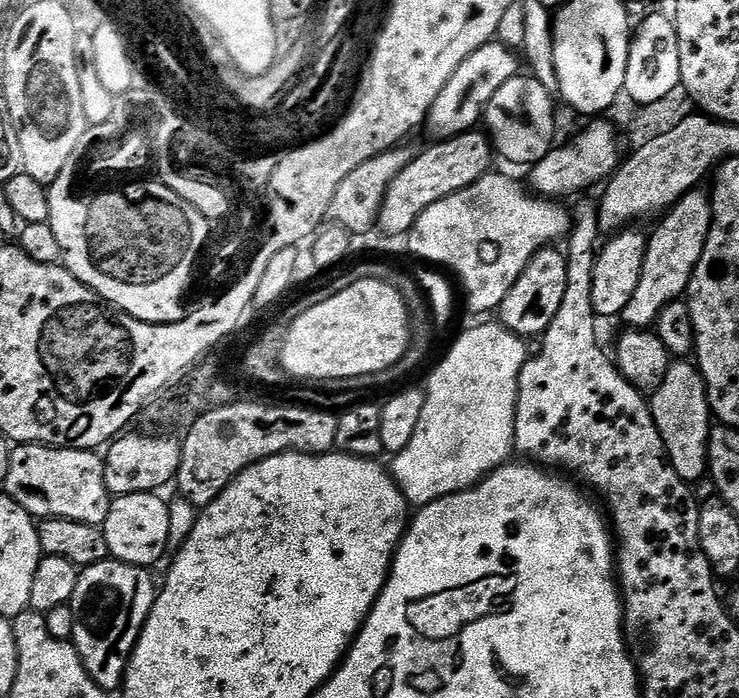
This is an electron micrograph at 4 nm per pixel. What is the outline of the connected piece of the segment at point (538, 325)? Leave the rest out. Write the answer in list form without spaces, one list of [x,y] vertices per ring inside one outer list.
[[[555,247],[541,248],[530,258],[526,270],[510,286],[510,294],[501,302],[498,309],[499,323],[509,328],[515,336],[529,338],[528,336],[543,337],[544,331],[558,314],[558,306],[562,306],[562,297],[566,292],[566,270],[568,261],[563,251],[555,252]]]

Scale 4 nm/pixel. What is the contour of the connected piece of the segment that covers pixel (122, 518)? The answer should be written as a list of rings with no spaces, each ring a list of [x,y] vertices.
[[[154,492],[126,494],[113,499],[106,522],[102,525],[109,557],[133,564],[139,568],[151,569],[169,551],[170,510],[169,501]]]

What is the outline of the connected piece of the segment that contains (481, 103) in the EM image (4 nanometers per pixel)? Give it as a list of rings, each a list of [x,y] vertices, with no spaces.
[[[493,42],[478,46],[478,50],[474,50],[474,54],[470,54],[470,58],[466,58],[466,62],[462,62],[462,66],[454,70],[450,82],[442,86],[438,98],[434,98],[434,106],[430,106],[426,121],[426,129],[433,136],[431,139],[439,142],[473,131],[479,125],[476,123],[479,120],[481,123],[482,117],[487,113],[488,104],[494,94],[498,94],[498,90],[502,90],[508,80],[521,75],[521,72],[521,57],[505,44]]]

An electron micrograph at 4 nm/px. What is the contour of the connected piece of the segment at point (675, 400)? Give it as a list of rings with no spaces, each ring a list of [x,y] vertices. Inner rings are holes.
[[[669,363],[666,378],[662,378],[662,386],[651,393],[650,407],[658,434],[662,434],[668,461],[682,479],[695,482],[700,475],[708,472],[708,435],[714,427],[704,379],[695,363]]]

